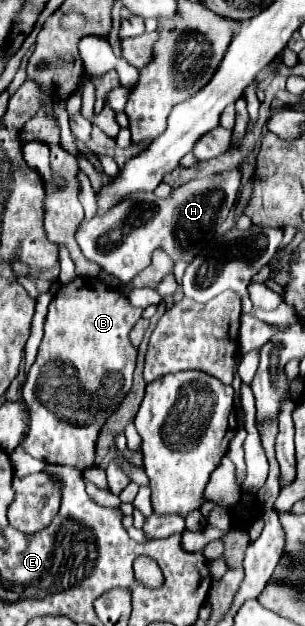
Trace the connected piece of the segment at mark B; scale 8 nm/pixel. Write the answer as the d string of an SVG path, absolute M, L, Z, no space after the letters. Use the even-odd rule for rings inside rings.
M76 277L68 285L62 285L54 295L48 317L44 323L44 339L40 343L36 361L30 367L28 379L22 389L22 397L28 405L32 423L22 449L44 463L52 465L70 465L84 471L94 461L94 445L98 439L98 431L104 421L114 413L114 409L122 403L132 387L132 371L136 365L136 349L130 345L128 333L140 319L142 309L130 305L126 295L118 289L106 285L102 279ZM48 363L58 363L60 369L46 369Z

